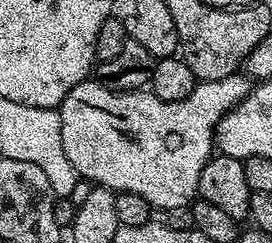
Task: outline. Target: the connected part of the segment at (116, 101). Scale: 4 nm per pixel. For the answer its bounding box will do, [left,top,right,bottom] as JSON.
[59,73,251,209]

